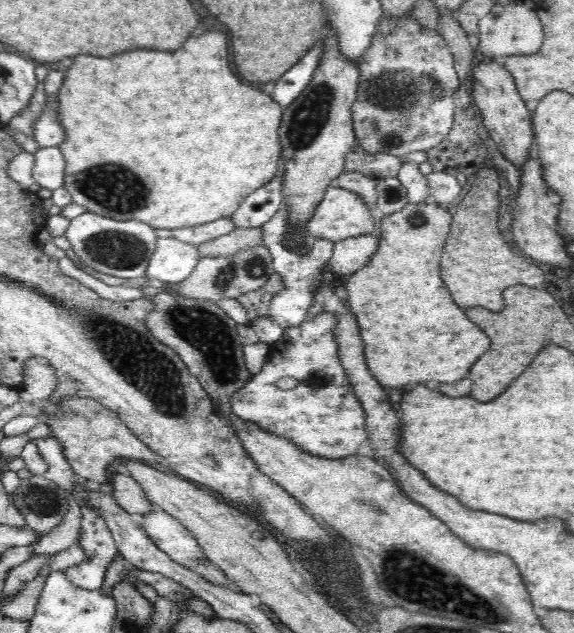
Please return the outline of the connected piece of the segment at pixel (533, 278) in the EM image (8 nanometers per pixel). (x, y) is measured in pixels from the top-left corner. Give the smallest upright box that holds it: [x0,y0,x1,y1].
[441,166,543,311]

